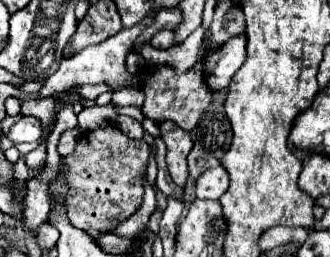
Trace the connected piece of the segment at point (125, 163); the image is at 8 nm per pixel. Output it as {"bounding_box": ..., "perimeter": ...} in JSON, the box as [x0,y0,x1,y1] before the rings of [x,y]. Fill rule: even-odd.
{"bounding_box":[64,125,148,239],"perimeter":[[[108,125],[102,129],[88,131],[80,137],[76,153],[64,157],[64,163],[68,163],[70,171],[70,191],[68,191],[68,217],[72,219],[72,225],[92,233],[96,239],[100,233],[110,231],[116,223],[128,219],[136,209],[142,205],[142,181],[140,177],[146,173],[146,163],[148,163],[148,143],[142,141],[132,141],[128,135],[124,135],[116,125]]]}

